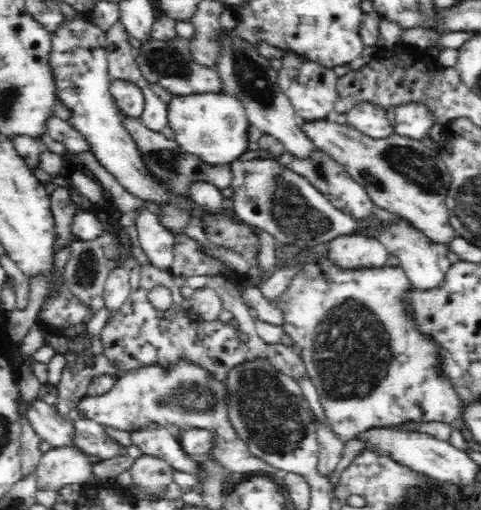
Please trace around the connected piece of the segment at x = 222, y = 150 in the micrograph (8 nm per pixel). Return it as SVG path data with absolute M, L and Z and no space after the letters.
M222 90L176 94L167 101L167 120L174 131L174 140L184 151L198 155L199 159L220 165L234 163L246 151L245 130L247 115L240 100Z

